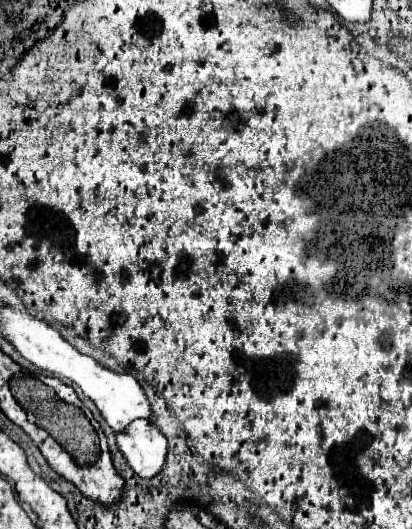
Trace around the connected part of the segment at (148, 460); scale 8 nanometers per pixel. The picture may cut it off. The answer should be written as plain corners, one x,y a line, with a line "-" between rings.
149,421
129,423
125,433
115,433
115,441
117,449
139,477
151,479
163,469
167,439
155,425
149,425

